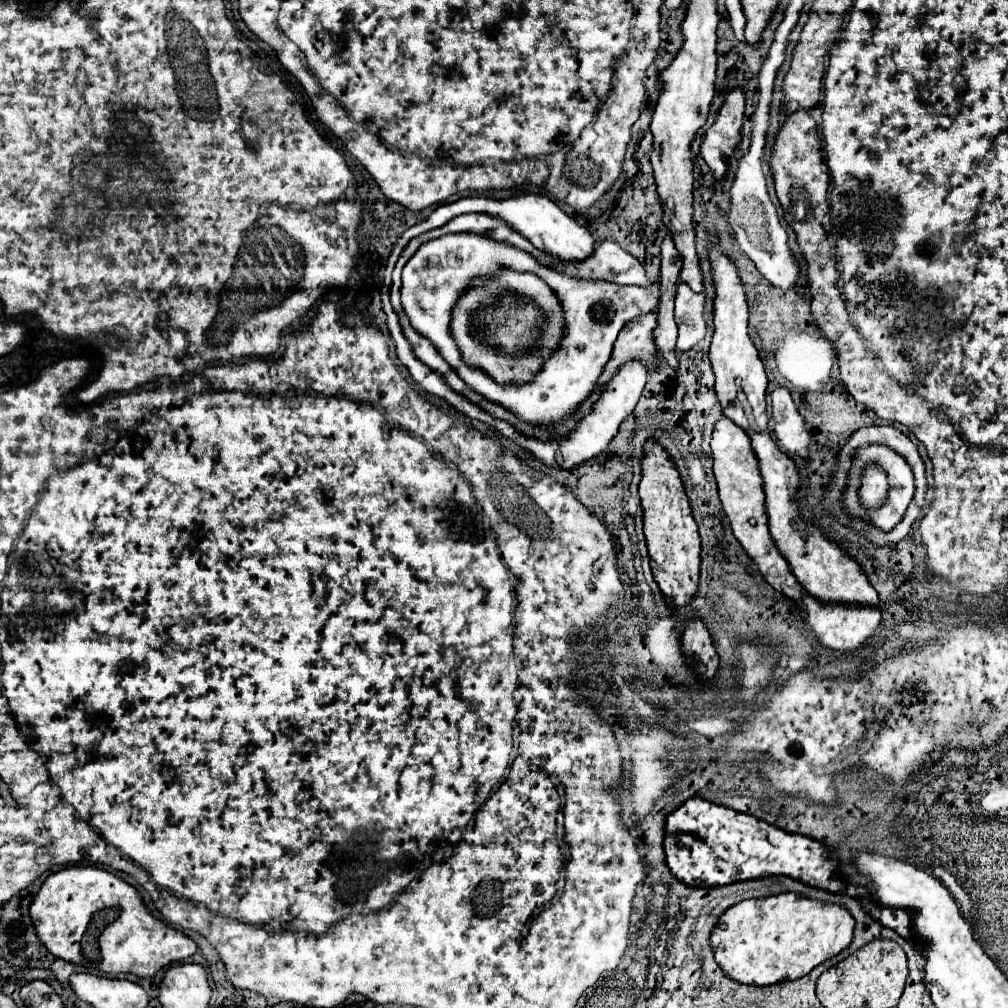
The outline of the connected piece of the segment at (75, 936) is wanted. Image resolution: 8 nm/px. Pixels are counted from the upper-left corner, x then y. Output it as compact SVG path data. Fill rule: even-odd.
M76 865L76 867L66 867L58 873L48 875L40 891L32 897L28 911L30 911L30 919L38 939L54 957L60 957L64 961L70 961L88 969L96 969L104 975L132 973L138 977L154 977L168 963L188 959L190 955L198 951L196 943L190 937L186 937L182 931L152 917L146 905L142 903L138 891L132 885L128 885L114 873L108 873L96 867Z

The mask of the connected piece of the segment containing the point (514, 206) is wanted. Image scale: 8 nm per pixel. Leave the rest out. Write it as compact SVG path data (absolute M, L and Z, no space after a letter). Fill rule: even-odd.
M518 195L504 201L490 199L490 215L502 215L504 223L518 223L518 233L526 237L536 249L558 257L560 261L578 261L588 259L590 251L594 251L594 237L582 225L578 225L570 215L566 215L554 201L544 195Z

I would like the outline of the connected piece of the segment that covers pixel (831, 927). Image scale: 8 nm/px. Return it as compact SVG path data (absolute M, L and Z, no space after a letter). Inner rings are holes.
M780 893L774 897L742 901L726 909L724 915L718 919L718 925L712 929L710 947L714 951L716 963L732 981L766 987L808 975L808 971L812 971L816 965L846 949L852 941L852 931L854 931L854 919L844 907L806 899L796 893ZM720 923L724 923L726 929L720 929Z

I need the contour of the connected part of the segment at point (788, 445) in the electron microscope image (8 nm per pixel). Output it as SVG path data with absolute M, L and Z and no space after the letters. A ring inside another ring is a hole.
M778 387L772 391L772 419L774 419L774 437L780 449L788 453L806 451L810 445L810 429L806 429L802 415L798 413L790 391Z

